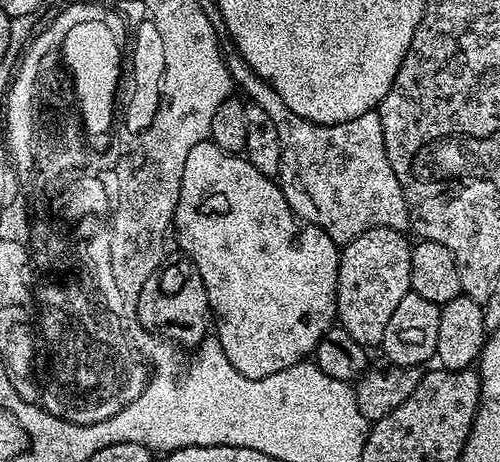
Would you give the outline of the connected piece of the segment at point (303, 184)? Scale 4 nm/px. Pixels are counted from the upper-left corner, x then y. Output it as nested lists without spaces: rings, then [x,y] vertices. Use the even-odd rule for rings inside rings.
[[[251,74],[245,77],[243,95],[262,106],[278,130],[282,146],[278,183],[301,221],[316,225],[337,246],[349,244],[371,228],[407,229],[410,209],[386,154],[379,111],[341,124],[315,124],[294,114],[264,80]]]

